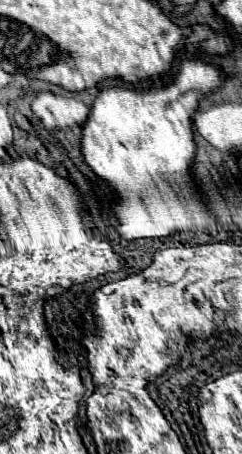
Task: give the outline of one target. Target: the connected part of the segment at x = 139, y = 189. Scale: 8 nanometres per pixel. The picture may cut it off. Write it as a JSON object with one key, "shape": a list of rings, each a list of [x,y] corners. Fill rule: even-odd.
{"shape":[[[194,57],[184,59],[178,67],[176,79],[162,89],[136,91],[126,87],[110,87],[102,89],[94,99],[92,113],[86,119],[82,131],[82,153],[92,171],[108,181],[110,187],[120,195],[114,213],[120,221],[122,239],[168,237],[178,231],[211,234],[216,230],[216,223],[197,195],[190,175],[192,157],[196,151],[190,117],[196,113],[198,103],[204,99],[204,95],[218,89],[224,79],[226,75],[218,65],[204,61],[202,57]]]}

